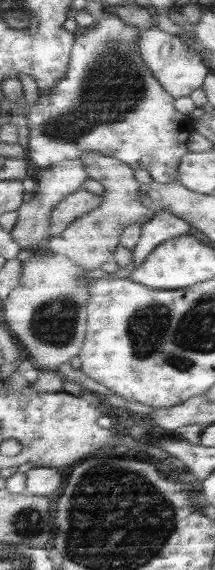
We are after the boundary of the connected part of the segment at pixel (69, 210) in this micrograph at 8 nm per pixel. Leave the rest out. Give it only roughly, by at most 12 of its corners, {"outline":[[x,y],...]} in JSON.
{"outline":[[81,189],[55,208],[51,228],[62,235],[78,219],[99,210],[103,196]]}

